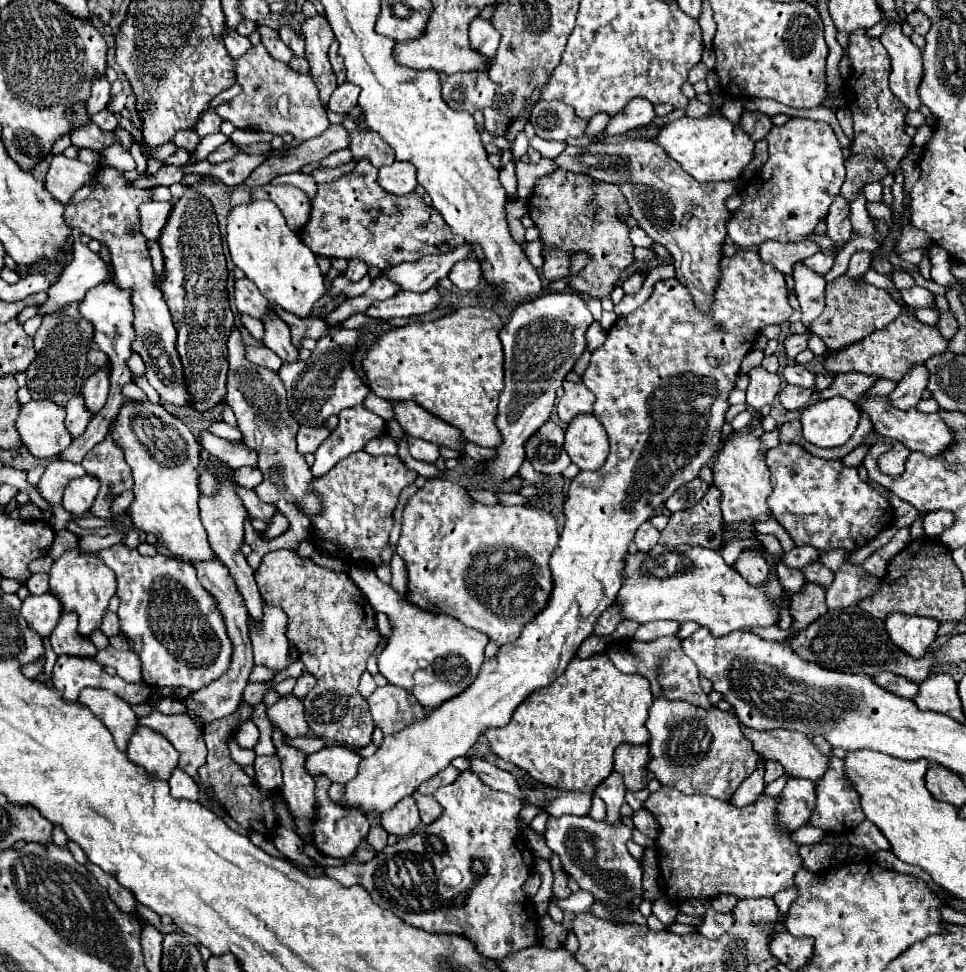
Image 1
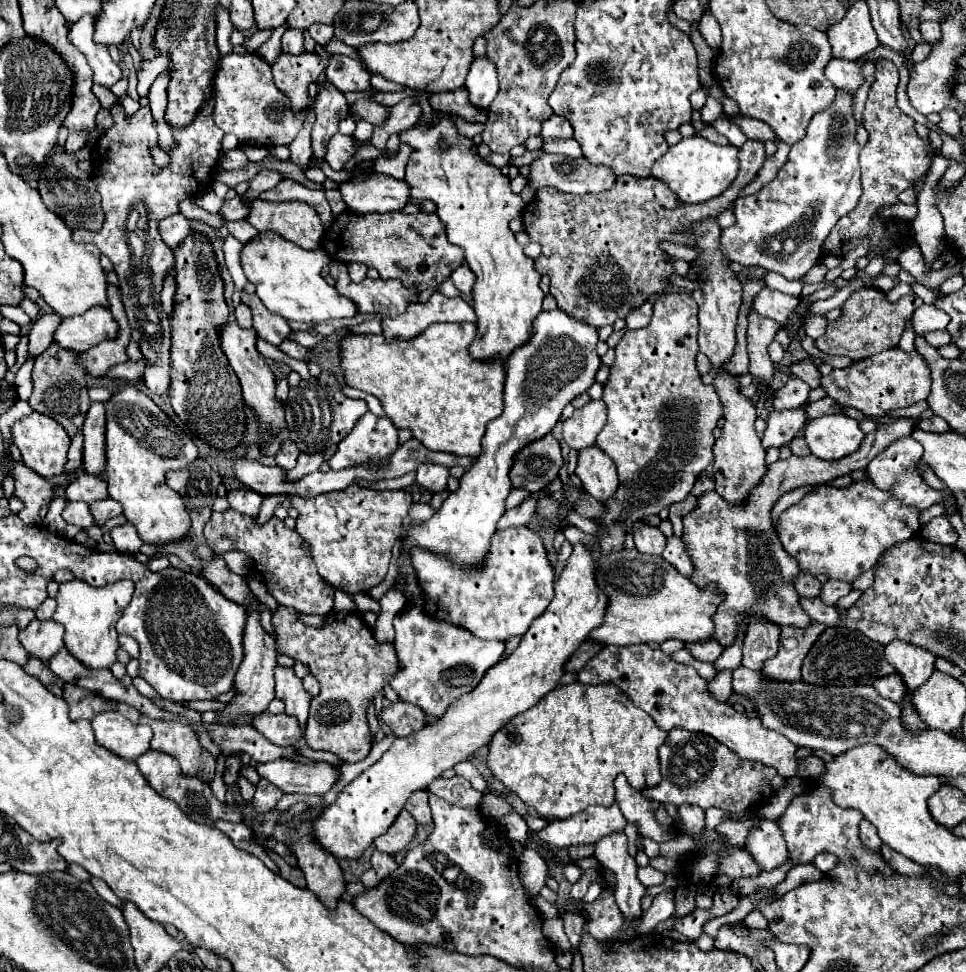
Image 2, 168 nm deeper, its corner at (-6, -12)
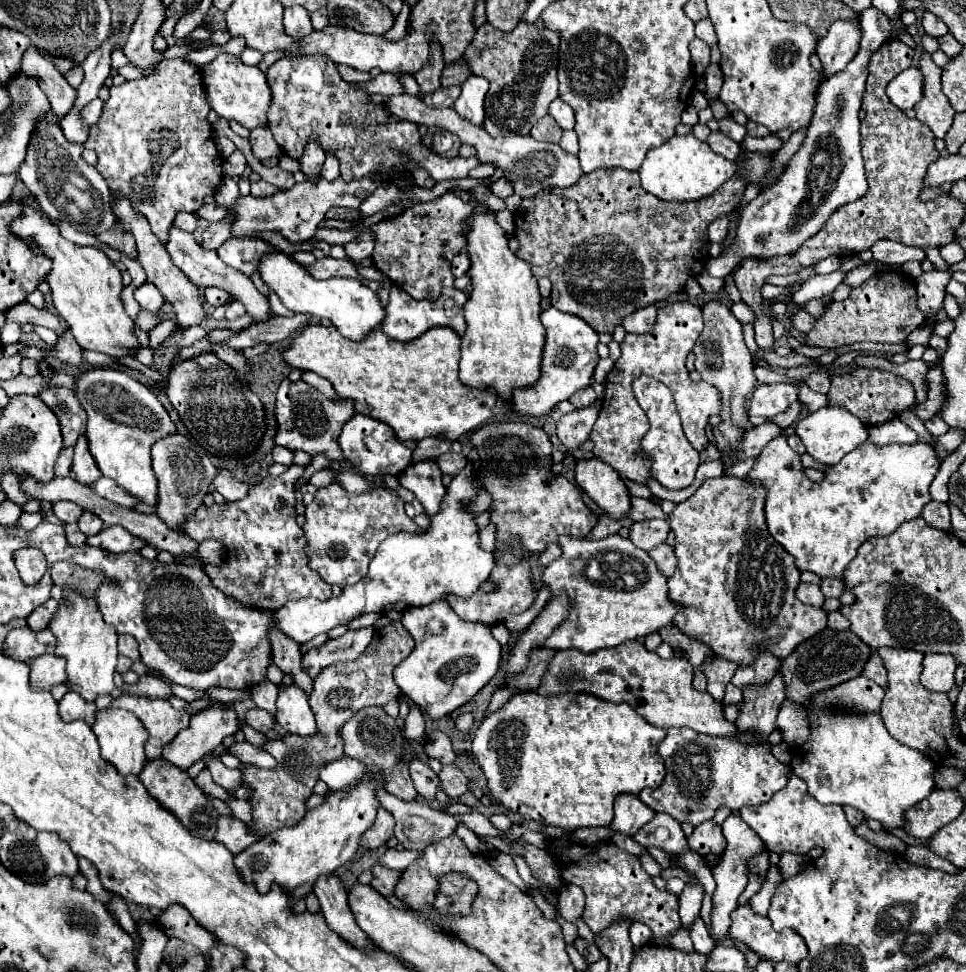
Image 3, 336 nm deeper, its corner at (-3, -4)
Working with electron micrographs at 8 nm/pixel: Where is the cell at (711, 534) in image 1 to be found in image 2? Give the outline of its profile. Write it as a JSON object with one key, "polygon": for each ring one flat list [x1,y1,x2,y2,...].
{"polygon":[[670,537,668,545,662,553,662,557,684,577,692,575,692,559,688,559,688,553,684,551,684,545,680,543,680,537]]}

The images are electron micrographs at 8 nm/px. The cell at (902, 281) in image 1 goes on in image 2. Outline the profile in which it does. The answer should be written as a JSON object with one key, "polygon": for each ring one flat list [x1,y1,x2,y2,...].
{"polygon":[[860,289,842,305,842,315,836,321,828,323,826,333,820,339,816,339,816,347,826,355,846,355,854,361,892,349,898,345,906,329,906,323,912,319,914,309,918,309,920,305,922,299,916,295,906,295,896,303,890,303,886,299,886,293,880,289]]}

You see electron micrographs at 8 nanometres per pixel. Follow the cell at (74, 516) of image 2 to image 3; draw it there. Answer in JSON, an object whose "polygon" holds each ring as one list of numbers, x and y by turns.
{"polygon":[[57,501,57,503,53,503,53,513,63,523,75,523,79,519,79,515,83,513,83,509,73,501]]}

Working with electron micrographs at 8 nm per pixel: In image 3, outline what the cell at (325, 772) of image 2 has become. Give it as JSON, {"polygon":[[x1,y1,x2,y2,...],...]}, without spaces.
{"polygon":[[243,741,243,743,233,743,231,749,229,749,231,755,239,757,243,763,249,763,249,765,255,765,255,767,261,767,261,769,273,769,277,767,277,761,273,761,273,757,265,751,265,749,259,749,259,747,253,747,251,743]]}

